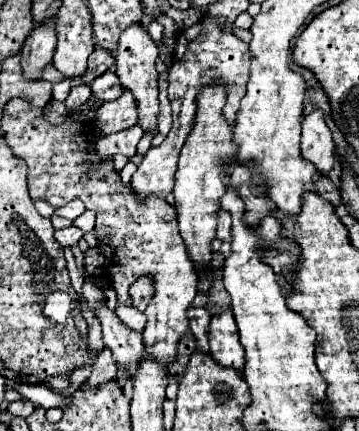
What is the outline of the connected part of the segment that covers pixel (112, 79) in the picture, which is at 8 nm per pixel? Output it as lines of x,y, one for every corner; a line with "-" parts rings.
114,71
102,73
98,79
90,83
90,87
92,87
92,95
100,101
114,101
124,91
122,85
118,85
118,75

